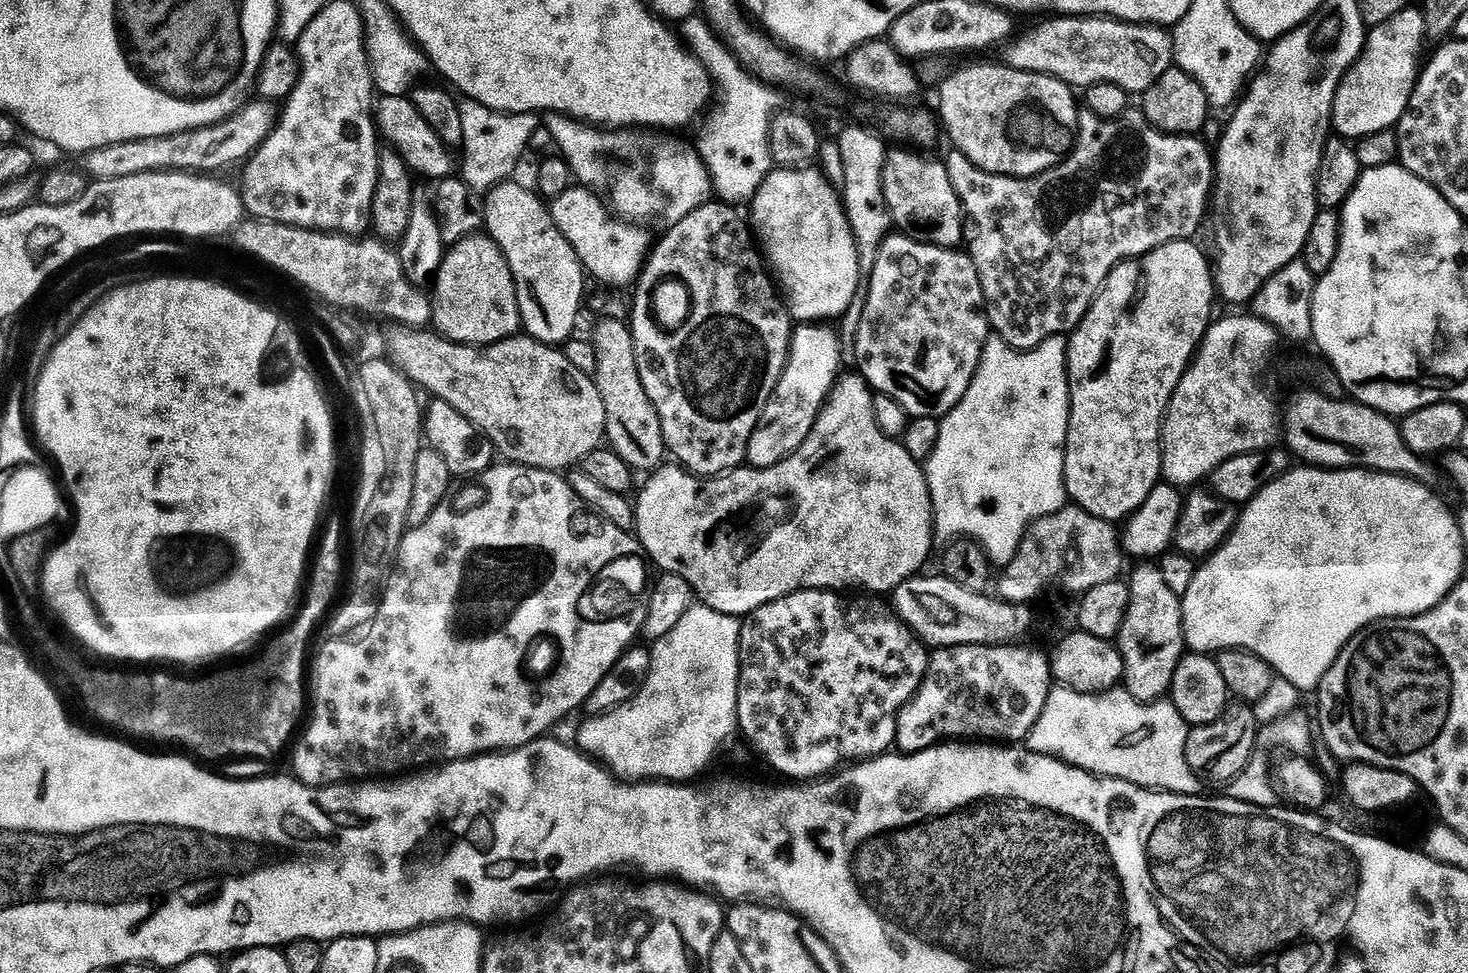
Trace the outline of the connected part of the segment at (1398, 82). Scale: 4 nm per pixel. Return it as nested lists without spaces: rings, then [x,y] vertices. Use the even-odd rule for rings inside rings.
[[[1415,6],[1406,7],[1394,18],[1371,27],[1363,54],[1336,92],[1332,128],[1341,139],[1359,142],[1397,127],[1419,79],[1418,54],[1427,36],[1427,15]]]

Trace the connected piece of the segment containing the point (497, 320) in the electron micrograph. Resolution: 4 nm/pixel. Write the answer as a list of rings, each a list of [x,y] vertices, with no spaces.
[[[473,234],[451,245],[445,251],[440,271],[434,277],[435,284],[436,296],[434,292],[432,315],[435,327],[444,339],[452,340],[456,344],[483,346],[496,344],[498,341],[517,335],[521,331],[520,303],[516,297],[516,283],[502,250],[494,243],[491,236]]]

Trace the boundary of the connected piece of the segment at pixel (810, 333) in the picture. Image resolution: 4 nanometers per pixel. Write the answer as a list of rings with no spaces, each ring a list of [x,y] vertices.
[[[810,322],[799,325],[793,331],[792,344],[790,346],[786,368],[780,375],[777,390],[775,390],[772,395],[772,401],[768,403],[758,425],[756,425],[755,434],[760,434],[762,430],[766,430],[772,422],[776,422],[778,416],[784,418],[782,424],[792,424],[790,420],[796,422],[796,416],[800,418],[800,414],[796,414],[796,412],[808,412],[808,414],[814,414],[817,417],[820,416],[820,412],[824,408],[824,403],[828,400],[828,396],[832,392],[832,388],[839,379],[842,370],[840,369],[840,364],[842,362],[842,344],[837,334],[830,328],[832,327],[826,324],[815,324]]]

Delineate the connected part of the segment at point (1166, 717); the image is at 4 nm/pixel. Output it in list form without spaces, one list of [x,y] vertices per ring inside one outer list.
[[[1053,687],[1042,718],[1028,736],[1027,747],[1033,752],[1041,752],[1047,756],[1054,756],[1057,760],[1064,760],[1076,768],[1089,770],[1120,768],[1119,779],[1136,784],[1139,788],[1155,788],[1158,792],[1177,792],[1187,796],[1197,795],[1201,791],[1202,780],[1188,761],[1190,725],[1182,718],[1182,714],[1173,703],[1148,703],[1148,712],[1152,712],[1152,732],[1144,732],[1144,724],[1140,724],[1140,732],[1136,732],[1136,708],[1140,708],[1141,704],[1143,702],[1136,700],[1127,690],[1101,692],[1099,696],[1091,696],[1076,692],[1072,688]]]

